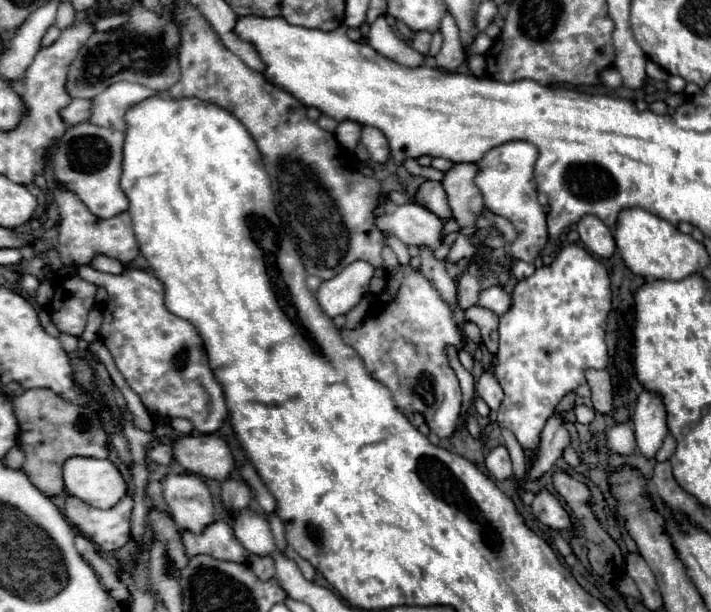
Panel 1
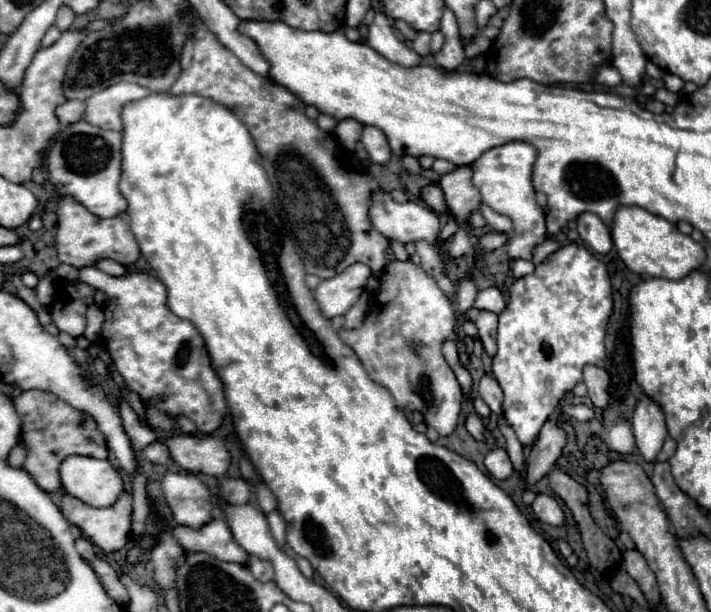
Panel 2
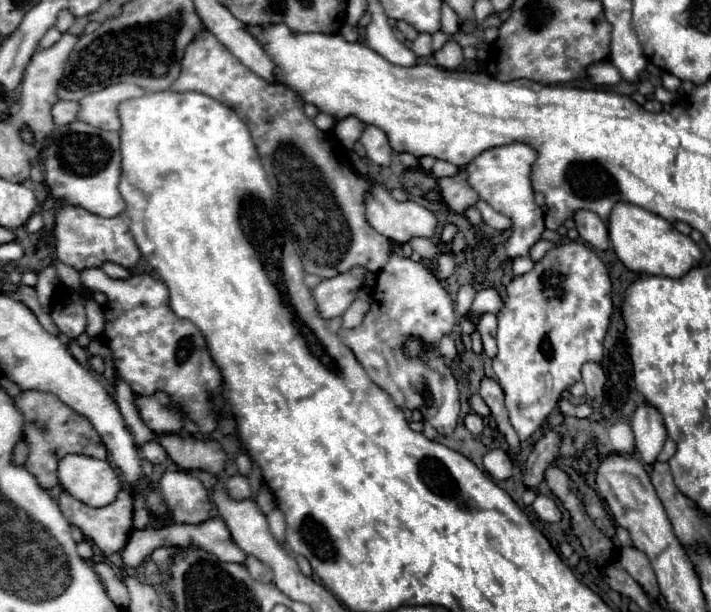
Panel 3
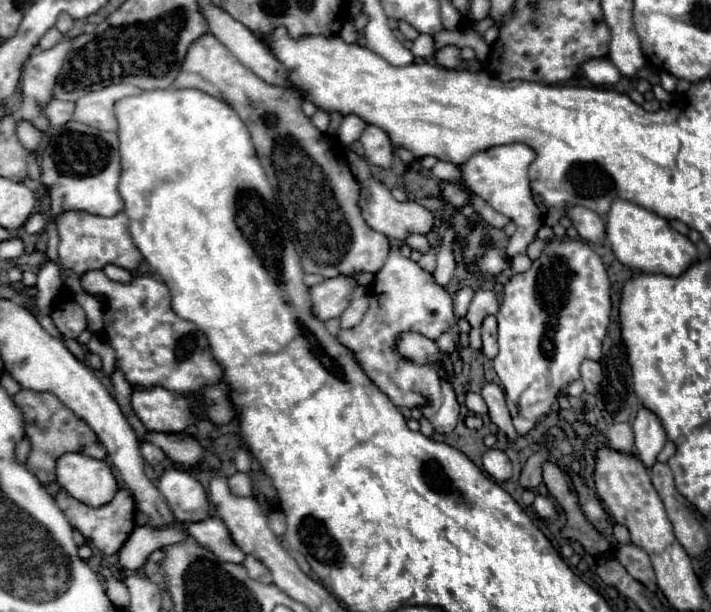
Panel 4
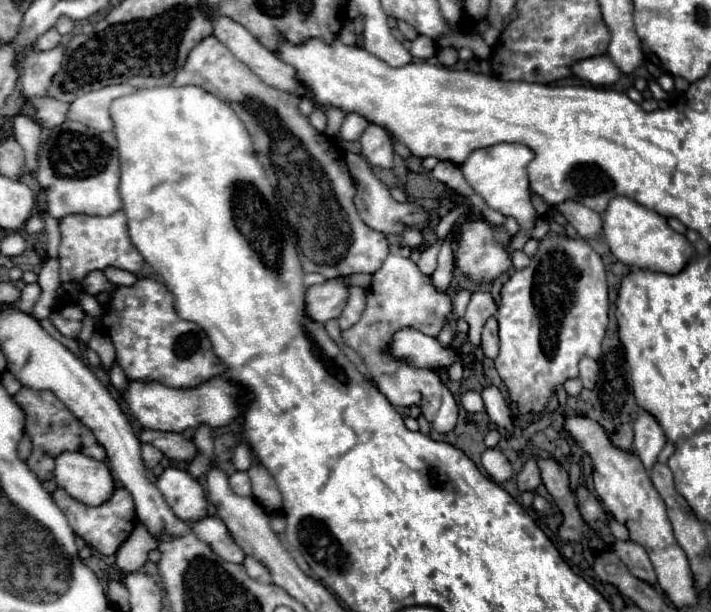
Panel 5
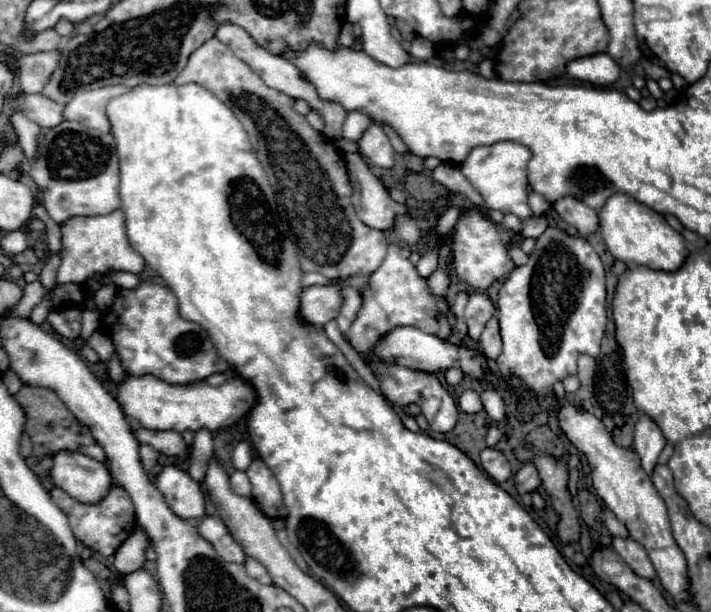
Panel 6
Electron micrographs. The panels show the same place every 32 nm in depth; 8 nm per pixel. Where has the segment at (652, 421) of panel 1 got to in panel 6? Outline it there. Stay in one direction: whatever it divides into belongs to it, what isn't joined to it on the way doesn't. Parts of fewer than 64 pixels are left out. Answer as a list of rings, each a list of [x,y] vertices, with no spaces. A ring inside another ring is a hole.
[[[640,416],[636,424],[636,434],[634,434],[634,450],[640,456],[642,468],[646,474],[652,474],[664,446],[666,446],[666,440],[660,428],[656,428],[656,424],[648,420],[648,416]]]

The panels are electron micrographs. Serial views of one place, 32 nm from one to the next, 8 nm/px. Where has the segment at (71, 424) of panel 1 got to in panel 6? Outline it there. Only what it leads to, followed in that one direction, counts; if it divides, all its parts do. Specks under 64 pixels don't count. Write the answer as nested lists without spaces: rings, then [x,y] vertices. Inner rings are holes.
[[[24,384],[20,388],[20,392],[16,392],[14,396],[16,396],[16,400],[20,402],[20,406],[26,412],[26,432],[28,432],[28,436],[32,440],[32,456],[26,462],[32,466],[32,470],[38,476],[42,476],[42,472],[46,474],[50,470],[50,460],[58,450],[74,450],[74,452],[86,454],[90,458],[106,460],[102,446],[76,420],[76,416],[66,408],[66,404],[58,398],[58,394],[54,390]]]

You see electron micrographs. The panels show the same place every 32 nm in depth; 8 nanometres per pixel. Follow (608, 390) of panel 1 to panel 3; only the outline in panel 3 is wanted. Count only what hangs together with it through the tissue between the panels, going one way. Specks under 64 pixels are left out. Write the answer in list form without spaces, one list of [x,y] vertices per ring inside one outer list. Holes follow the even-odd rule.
[[[586,362],[582,366],[582,382],[586,384],[586,394],[596,398],[596,400],[602,400],[604,396],[604,382],[606,382],[606,374],[602,370],[600,364],[596,362]]]

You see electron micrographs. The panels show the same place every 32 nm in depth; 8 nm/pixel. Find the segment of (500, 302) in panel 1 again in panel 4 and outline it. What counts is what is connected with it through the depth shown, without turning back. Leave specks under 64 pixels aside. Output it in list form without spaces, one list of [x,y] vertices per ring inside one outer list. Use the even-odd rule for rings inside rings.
[[[478,290],[470,302],[466,320],[470,322],[470,346],[474,350],[482,348],[480,342],[480,330],[482,330],[482,322],[486,320],[486,316],[496,314],[498,312],[498,300],[494,296],[494,292],[490,290]]]

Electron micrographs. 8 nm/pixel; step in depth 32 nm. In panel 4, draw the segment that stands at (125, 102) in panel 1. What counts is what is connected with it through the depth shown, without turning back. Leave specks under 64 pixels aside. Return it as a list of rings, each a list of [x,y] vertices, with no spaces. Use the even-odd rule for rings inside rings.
[[[112,84],[108,88],[88,92],[76,100],[72,120],[88,124],[96,130],[116,130],[116,120],[112,116],[112,104],[136,92],[142,92],[142,90],[132,88],[132,84]]]

